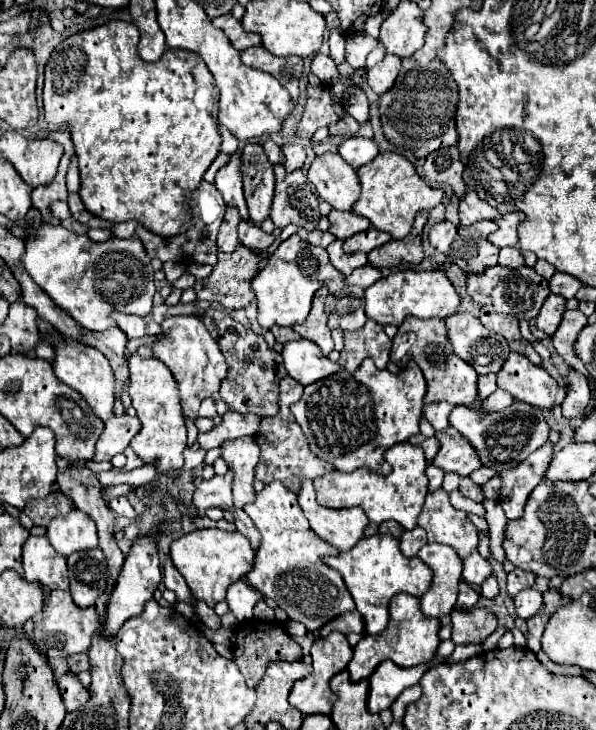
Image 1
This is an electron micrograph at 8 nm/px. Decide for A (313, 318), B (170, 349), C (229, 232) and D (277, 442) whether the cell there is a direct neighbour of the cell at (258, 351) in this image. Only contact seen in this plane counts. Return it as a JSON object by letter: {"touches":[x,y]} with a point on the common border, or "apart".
{"A":"apart","B":{"touches":[219,349]},"C":"apart","D":{"touches":[277,400]}}

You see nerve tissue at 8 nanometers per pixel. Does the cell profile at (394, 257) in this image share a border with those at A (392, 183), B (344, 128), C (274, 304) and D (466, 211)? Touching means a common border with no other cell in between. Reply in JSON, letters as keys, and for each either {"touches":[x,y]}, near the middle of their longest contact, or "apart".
{"A":{"touches":[411,226]},"B":"apart","C":{"touches":[374,266]},"D":"apart"}

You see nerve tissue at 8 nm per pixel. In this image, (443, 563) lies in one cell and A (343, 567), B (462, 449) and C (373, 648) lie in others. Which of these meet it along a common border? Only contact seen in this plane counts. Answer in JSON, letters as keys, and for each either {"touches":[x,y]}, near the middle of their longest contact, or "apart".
{"A":{"touches":[430,570]},"B":"apart","C":{"touches":[423,612]}}

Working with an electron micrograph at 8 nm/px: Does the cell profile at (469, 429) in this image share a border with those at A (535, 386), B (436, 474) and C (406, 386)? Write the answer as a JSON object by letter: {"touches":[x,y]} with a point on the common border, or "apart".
{"A":{"touches":[529,404]},"B":"apart","C":"apart"}

